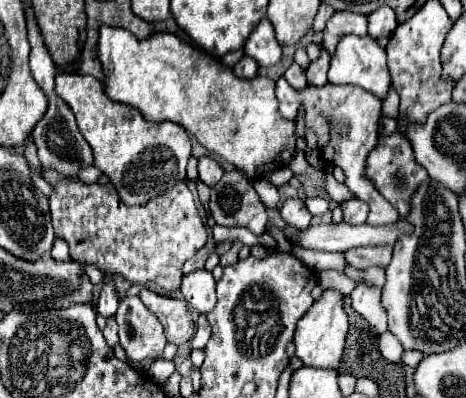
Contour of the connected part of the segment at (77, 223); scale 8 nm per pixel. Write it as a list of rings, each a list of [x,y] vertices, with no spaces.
[[[62,179],[50,197],[52,227],[70,245],[70,257],[82,265],[94,263],[102,271],[114,271],[130,283],[154,281],[166,291],[180,289],[182,265],[206,243],[206,227],[194,205],[186,181],[158,195],[146,205],[124,205],[112,183],[84,185]]]

